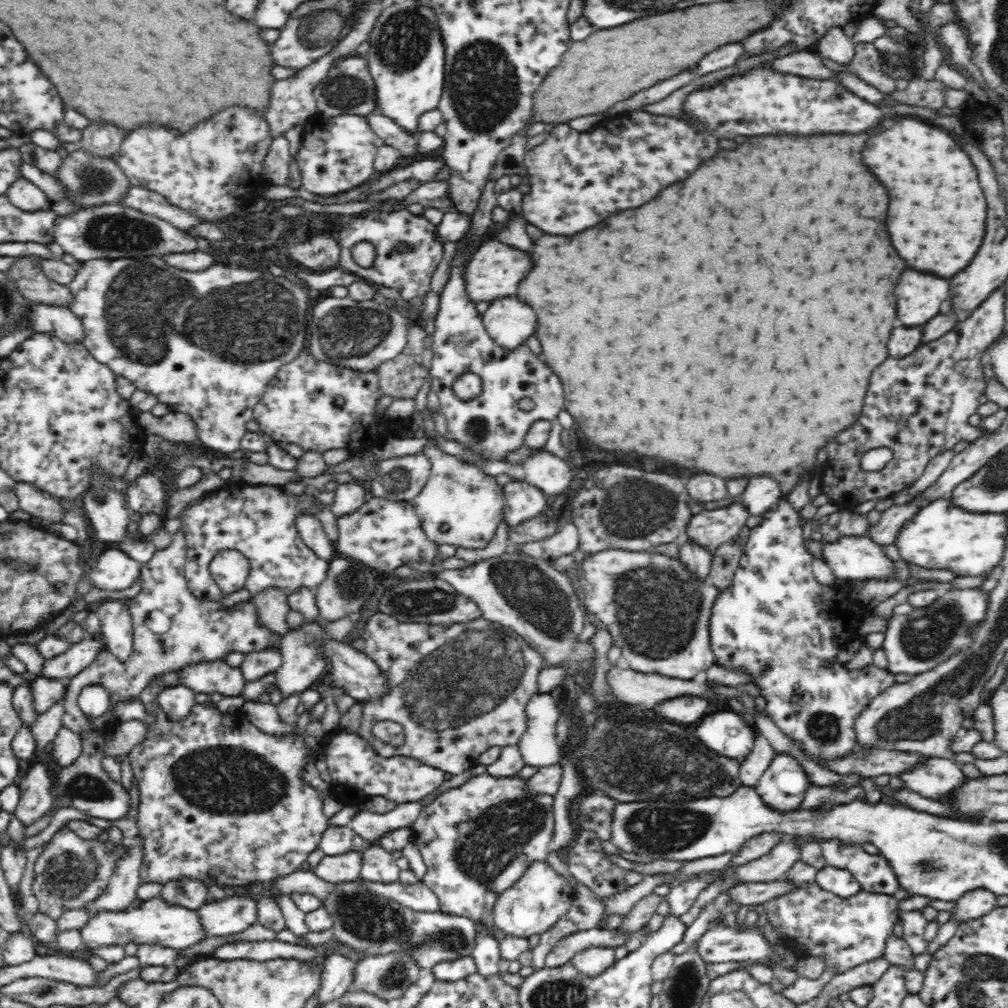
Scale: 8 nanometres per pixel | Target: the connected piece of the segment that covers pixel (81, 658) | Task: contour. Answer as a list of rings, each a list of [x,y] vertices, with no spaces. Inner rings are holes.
[[[98,636],[85,637],[80,642],[72,643],[61,655],[45,659],[41,676],[67,680],[86,668],[98,651]]]

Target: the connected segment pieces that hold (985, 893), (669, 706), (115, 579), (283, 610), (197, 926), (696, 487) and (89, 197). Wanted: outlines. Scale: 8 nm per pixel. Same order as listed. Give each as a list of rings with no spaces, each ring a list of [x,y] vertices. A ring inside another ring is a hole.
[[[975,888],[955,900],[950,919],[954,919],[960,926],[964,921],[984,916],[997,906],[996,893],[985,888]]]
[[[682,696],[656,706],[656,714],[662,714],[674,722],[694,722],[708,712],[709,702],[698,696]]]
[[[104,550],[92,572],[88,574],[88,584],[92,589],[121,591],[130,588],[141,577],[141,565],[122,550]]]
[[[264,588],[251,598],[256,606],[259,624],[277,634],[287,634],[289,627],[286,623],[289,605],[288,597],[280,588]]]
[[[160,895],[147,901],[141,901],[139,907],[130,906],[126,911],[102,910],[102,912],[96,912],[79,931],[83,946],[92,951],[102,948],[102,946],[110,946],[110,944],[126,945],[129,942],[138,945],[158,944],[176,950],[184,950],[206,938],[197,911],[172,905],[168,901],[164,901]]]
[[[698,474],[692,476],[686,484],[692,502],[696,502],[709,507],[710,505],[720,505],[728,501],[728,490],[726,482],[714,474]]]
[[[84,148],[70,152],[55,172],[55,179],[67,192],[69,200],[76,207],[96,207],[107,203],[118,203],[124,192],[131,186],[130,179],[121,166],[111,158],[101,158],[87,152]]]

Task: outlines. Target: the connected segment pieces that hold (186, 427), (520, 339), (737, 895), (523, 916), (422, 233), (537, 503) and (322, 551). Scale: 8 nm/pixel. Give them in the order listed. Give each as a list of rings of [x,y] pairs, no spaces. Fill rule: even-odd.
[[[132,408],[137,425],[146,435],[160,435],[172,443],[190,443],[198,438],[198,429],[194,419],[175,409],[162,417],[156,417],[150,411]]]
[[[517,295],[491,300],[488,309],[482,314],[482,320],[490,338],[511,352],[516,350],[518,345],[526,343],[530,335],[534,335],[534,310],[524,302],[520,302]]]
[[[782,878],[772,882],[738,883],[729,888],[728,894],[730,901],[738,902],[739,906],[742,904],[753,908],[755,905],[772,900],[772,898],[778,898],[794,888],[795,882]]]
[[[532,861],[524,874],[497,896],[491,919],[498,930],[506,935],[522,938],[546,932],[572,906],[575,890],[565,876],[554,870],[546,861]]]
[[[407,210],[393,212],[368,212],[364,216],[352,218],[345,222],[339,232],[340,245],[339,268],[376,286],[387,286],[400,292],[405,300],[404,310],[419,315],[421,300],[430,290],[430,279],[436,266],[442,260],[444,243],[435,238],[435,225],[432,225],[423,215],[410,213]],[[358,242],[370,242],[376,247],[376,258],[370,268],[362,268],[356,264],[351,255],[351,248]],[[398,244],[409,244],[409,251],[398,251]]]
[[[524,478],[508,482],[503,486],[503,491],[505,507],[502,519],[508,525],[517,525],[546,508],[548,495]]]
[[[300,513],[296,517],[296,526],[298,532],[301,533],[302,540],[318,557],[328,563],[334,560],[336,555],[334,555],[335,549],[332,547],[332,541],[326,537],[322,523],[316,515]]]

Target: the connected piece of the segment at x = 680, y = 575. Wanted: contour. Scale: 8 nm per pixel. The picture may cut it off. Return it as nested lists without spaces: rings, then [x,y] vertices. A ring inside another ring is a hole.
[[[603,549],[602,552],[591,553],[590,558],[584,558],[580,562],[584,571],[584,579],[579,584],[578,590],[586,613],[592,613],[600,621],[601,626],[608,626],[613,644],[621,648],[621,662],[641,673],[658,673],[670,678],[692,680],[700,673],[704,674],[711,666],[714,666],[714,653],[710,644],[709,619],[712,616],[712,608],[721,595],[718,588],[709,584],[708,580],[702,581],[697,574],[688,569],[678,558],[666,556],[665,553],[652,553],[648,551],[630,552],[628,549]]]

